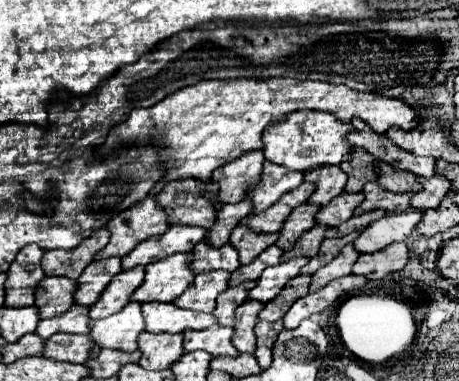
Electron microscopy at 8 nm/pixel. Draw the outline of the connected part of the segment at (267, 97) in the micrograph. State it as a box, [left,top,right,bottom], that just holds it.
[100,77,420,183]

